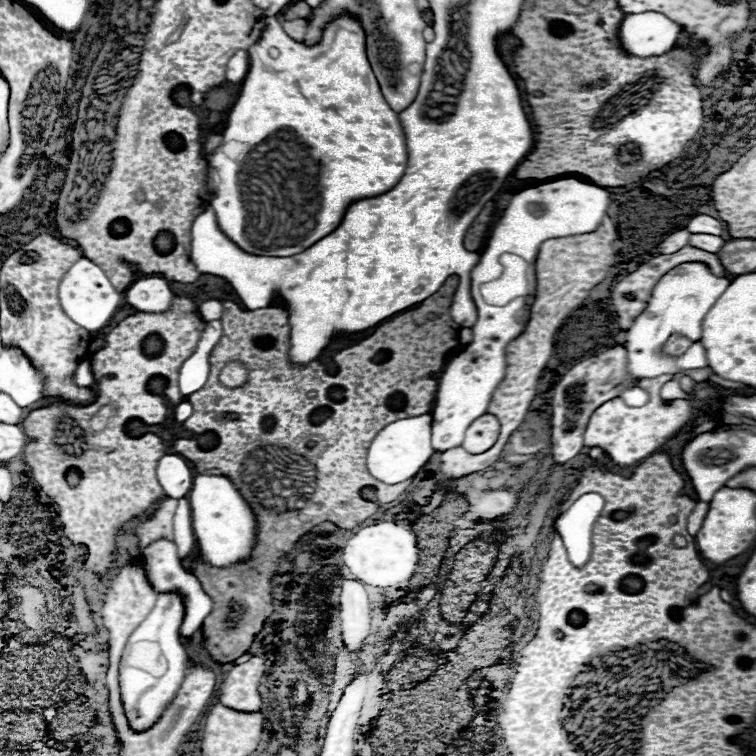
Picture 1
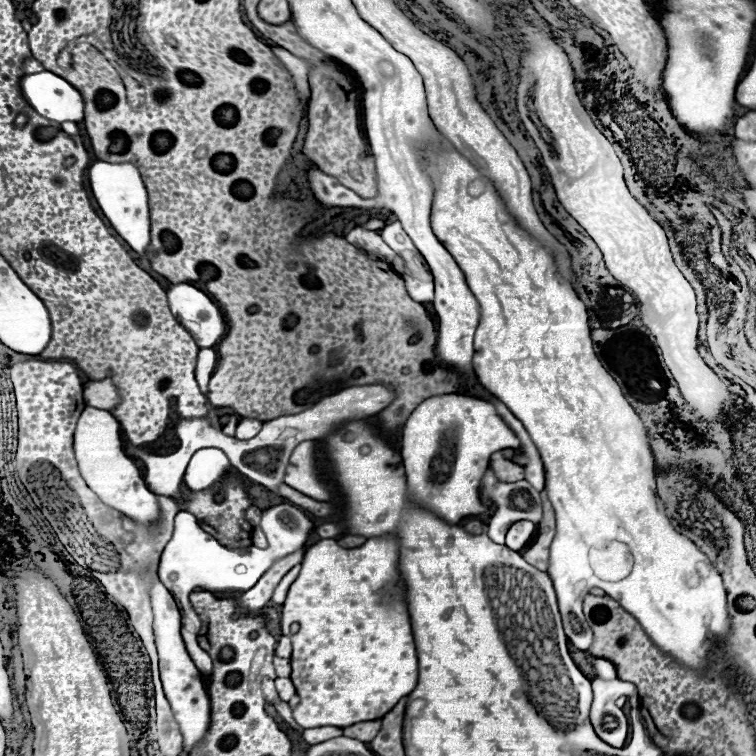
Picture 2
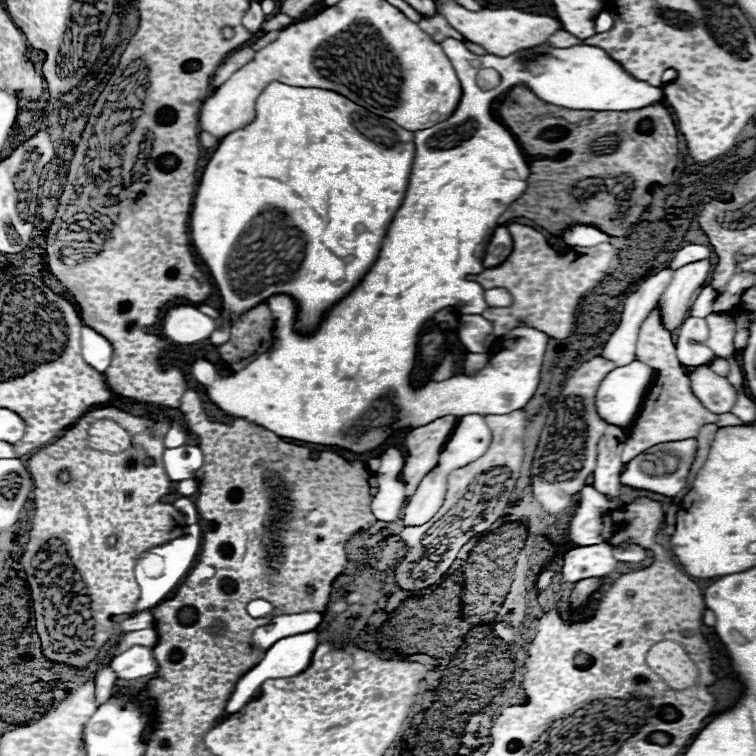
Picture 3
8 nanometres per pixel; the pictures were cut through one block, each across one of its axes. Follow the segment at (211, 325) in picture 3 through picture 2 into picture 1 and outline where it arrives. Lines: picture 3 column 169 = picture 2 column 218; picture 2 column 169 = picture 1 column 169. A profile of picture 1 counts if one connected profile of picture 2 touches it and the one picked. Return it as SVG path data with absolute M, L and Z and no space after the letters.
M144 276L126 288L124 298L140 312L162 312L172 302L172 290L164 278Z

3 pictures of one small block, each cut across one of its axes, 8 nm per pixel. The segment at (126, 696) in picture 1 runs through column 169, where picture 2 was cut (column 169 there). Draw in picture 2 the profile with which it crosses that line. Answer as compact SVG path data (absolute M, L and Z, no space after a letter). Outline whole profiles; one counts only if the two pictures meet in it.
M156 580L150 588L152 592L152 608L154 608L154 640L156 650L160 658L160 676L164 694L170 702L170 708L174 712L174 718L178 720L180 734L184 738L184 750L190 754L204 738L210 728L210 698L206 694L202 674L194 666L190 654L186 652L182 634L180 634L180 610L172 598L172 594L162 586L160 580Z

